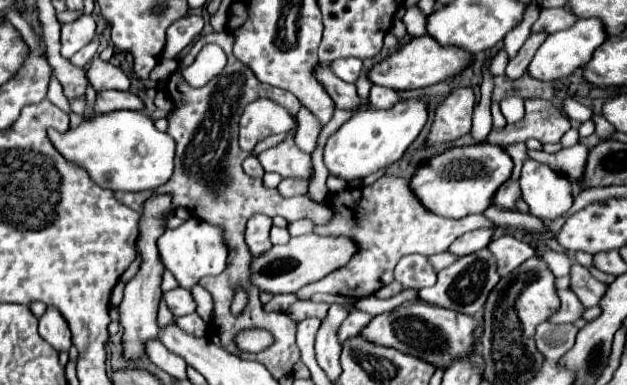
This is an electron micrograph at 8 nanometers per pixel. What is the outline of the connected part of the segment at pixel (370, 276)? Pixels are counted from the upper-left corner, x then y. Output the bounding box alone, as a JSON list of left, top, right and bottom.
[296,175,492,299]

